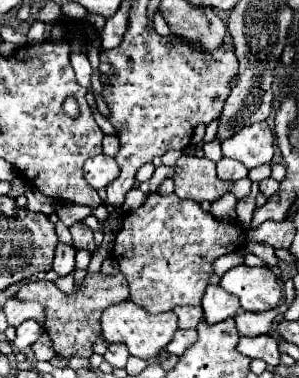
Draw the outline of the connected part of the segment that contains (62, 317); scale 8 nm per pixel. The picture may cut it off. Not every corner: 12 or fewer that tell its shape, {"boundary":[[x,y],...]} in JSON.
{"boundary":[[88,274],[62,294],[52,282],[22,286],[18,300],[46,308],[58,356],[90,358],[100,314],[130,296],[124,274]]}

